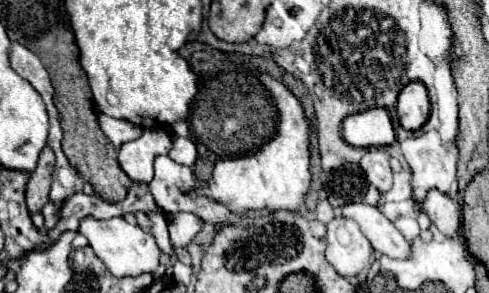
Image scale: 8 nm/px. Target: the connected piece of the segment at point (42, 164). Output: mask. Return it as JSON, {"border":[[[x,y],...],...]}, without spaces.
{"border":[[[45,147],[39,155],[37,169],[29,175],[29,183],[27,183],[27,191],[25,191],[27,209],[31,213],[41,211],[43,205],[49,201],[51,173],[53,173],[53,149]]]}

